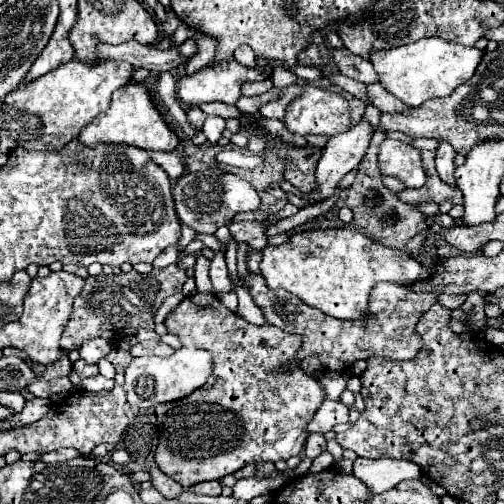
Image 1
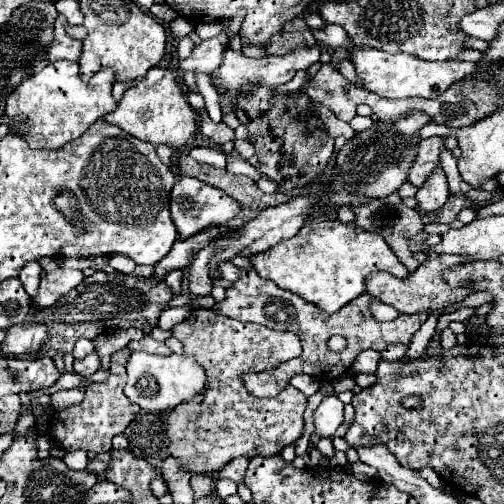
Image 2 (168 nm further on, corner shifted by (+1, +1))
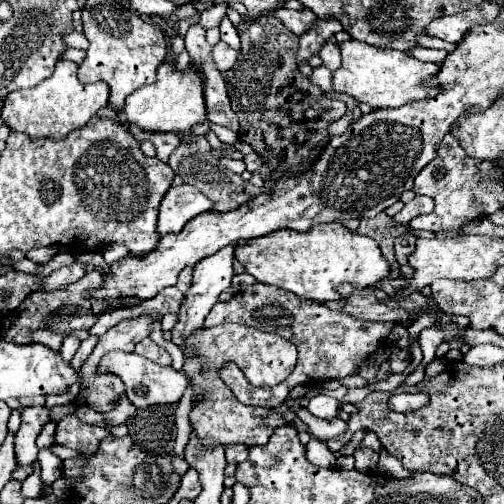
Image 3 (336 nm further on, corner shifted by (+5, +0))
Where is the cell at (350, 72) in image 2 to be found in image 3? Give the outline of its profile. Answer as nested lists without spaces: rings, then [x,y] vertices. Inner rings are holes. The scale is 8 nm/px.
[[[327,41],[321,51],[319,51],[319,57],[323,59],[323,65],[329,69],[329,71],[335,71],[341,67],[341,53],[339,53],[339,47],[333,43],[333,41]]]

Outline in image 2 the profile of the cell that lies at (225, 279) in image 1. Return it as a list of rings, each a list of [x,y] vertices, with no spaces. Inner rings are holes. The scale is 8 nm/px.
[[[247,268],[247,270],[239,270],[239,280],[227,288],[225,302],[215,304],[215,310],[219,310],[219,314],[223,314],[223,316],[231,316],[241,322],[255,322],[255,324],[261,324],[261,326],[267,326],[273,330],[289,330],[299,336],[299,340],[303,344],[303,352],[299,358],[283,362],[277,368],[271,368],[267,372],[245,374],[243,382],[245,382],[245,388],[249,390],[249,394],[267,398],[267,396],[277,396],[277,392],[281,392],[289,384],[291,376],[295,376],[295,374],[309,374],[309,376],[317,378],[321,384],[329,384],[329,382],[337,380],[339,376],[343,376],[351,368],[355,356],[367,348],[383,352],[389,344],[409,346],[413,334],[421,328],[421,324],[429,316],[427,312],[415,312],[415,314],[399,314],[391,322],[379,322],[371,314],[373,300],[375,298],[369,292],[363,292],[361,298],[355,298],[353,302],[349,302],[347,308],[341,308],[335,314],[327,314],[327,312],[321,312],[321,308],[303,300],[301,296],[297,296],[289,290],[281,290],[277,284],[259,278],[255,268]],[[333,334],[347,338],[347,350],[335,354],[327,348],[327,340]]]

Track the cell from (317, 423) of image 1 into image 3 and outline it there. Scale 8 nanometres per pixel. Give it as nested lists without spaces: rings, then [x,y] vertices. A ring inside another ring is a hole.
[[[315,395],[309,403],[307,409],[321,417],[321,419],[329,419],[329,417],[337,417],[337,399],[327,397],[327,395]]]

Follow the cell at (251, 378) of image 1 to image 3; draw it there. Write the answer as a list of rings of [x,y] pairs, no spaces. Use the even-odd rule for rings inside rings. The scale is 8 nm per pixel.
[[[225,323],[213,329],[199,329],[197,335],[191,335],[187,345],[191,349],[197,349],[195,357],[185,359],[185,375],[193,381],[195,393],[203,393],[201,401],[193,403],[193,409],[189,413],[189,421],[193,431],[201,437],[203,445],[233,445],[233,443],[245,443],[245,445],[265,445],[271,437],[271,433],[281,427],[285,421],[279,413],[273,409],[263,407],[251,407],[239,403],[231,389],[221,381],[219,367],[225,361],[237,363],[237,367],[245,373],[249,383],[253,385],[275,385],[281,383],[295,367],[297,361],[297,349],[291,341],[275,335],[265,333],[259,329],[251,329],[247,325],[239,323]]]

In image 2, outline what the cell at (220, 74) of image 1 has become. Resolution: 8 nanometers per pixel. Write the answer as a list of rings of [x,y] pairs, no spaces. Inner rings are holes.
[[[313,46],[313,48],[297,48],[297,52],[291,52],[289,56],[269,56],[267,60],[253,60],[253,58],[247,58],[239,52],[233,52],[231,48],[225,50],[225,56],[223,56],[223,62],[219,68],[215,68],[209,76],[211,76],[211,84],[217,88],[217,90],[241,90],[245,86],[277,86],[277,84],[283,84],[283,82],[289,82],[297,70],[307,70],[311,64],[319,62],[319,46]]]

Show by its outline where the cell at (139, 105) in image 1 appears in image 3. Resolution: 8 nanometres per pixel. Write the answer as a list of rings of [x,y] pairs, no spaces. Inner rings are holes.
[[[163,63],[157,69],[157,81],[153,85],[145,85],[131,93],[125,103],[125,117],[129,123],[139,125],[145,131],[173,131],[187,133],[193,125],[203,123],[207,119],[205,95],[203,95],[203,77],[201,69],[193,63],[187,65],[185,71],[179,71],[173,63]]]

